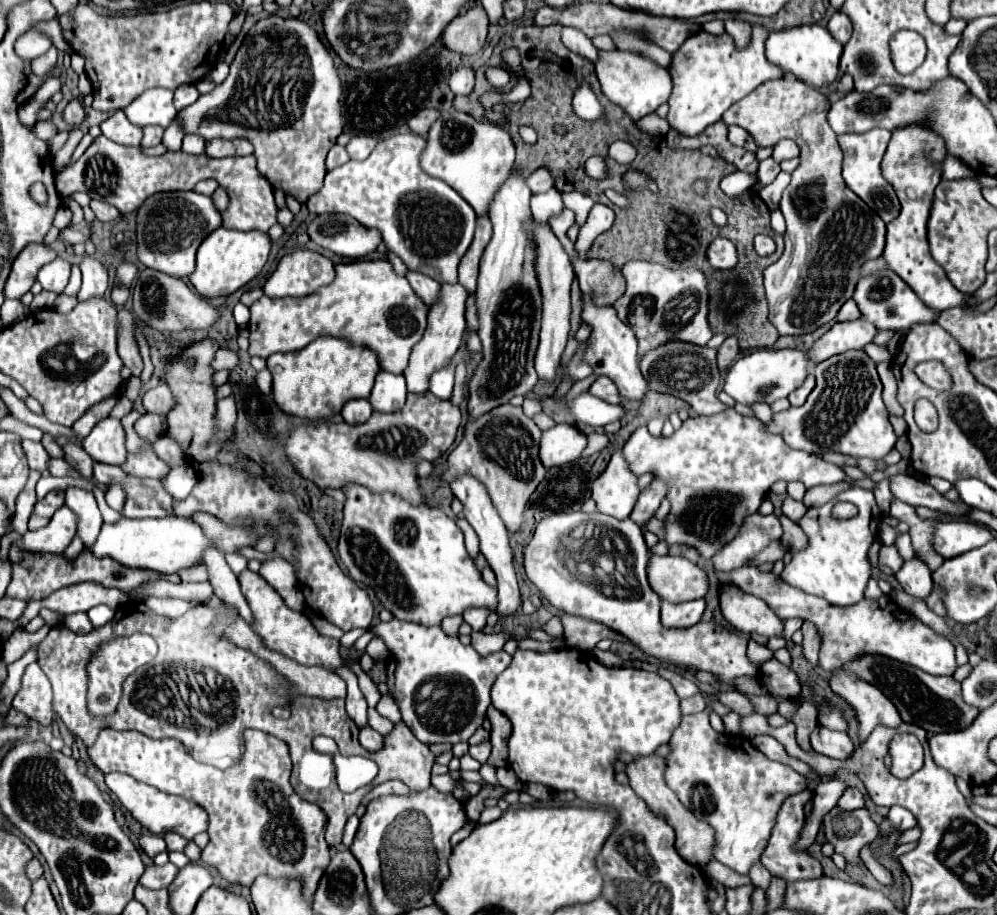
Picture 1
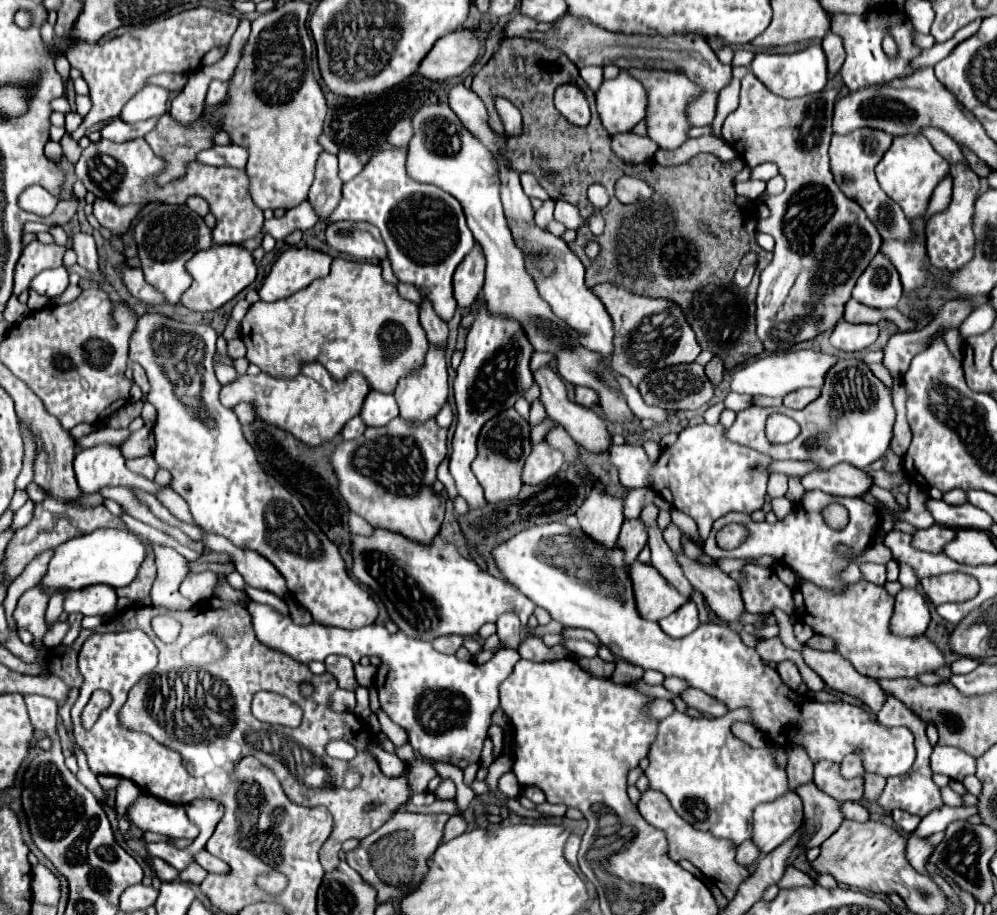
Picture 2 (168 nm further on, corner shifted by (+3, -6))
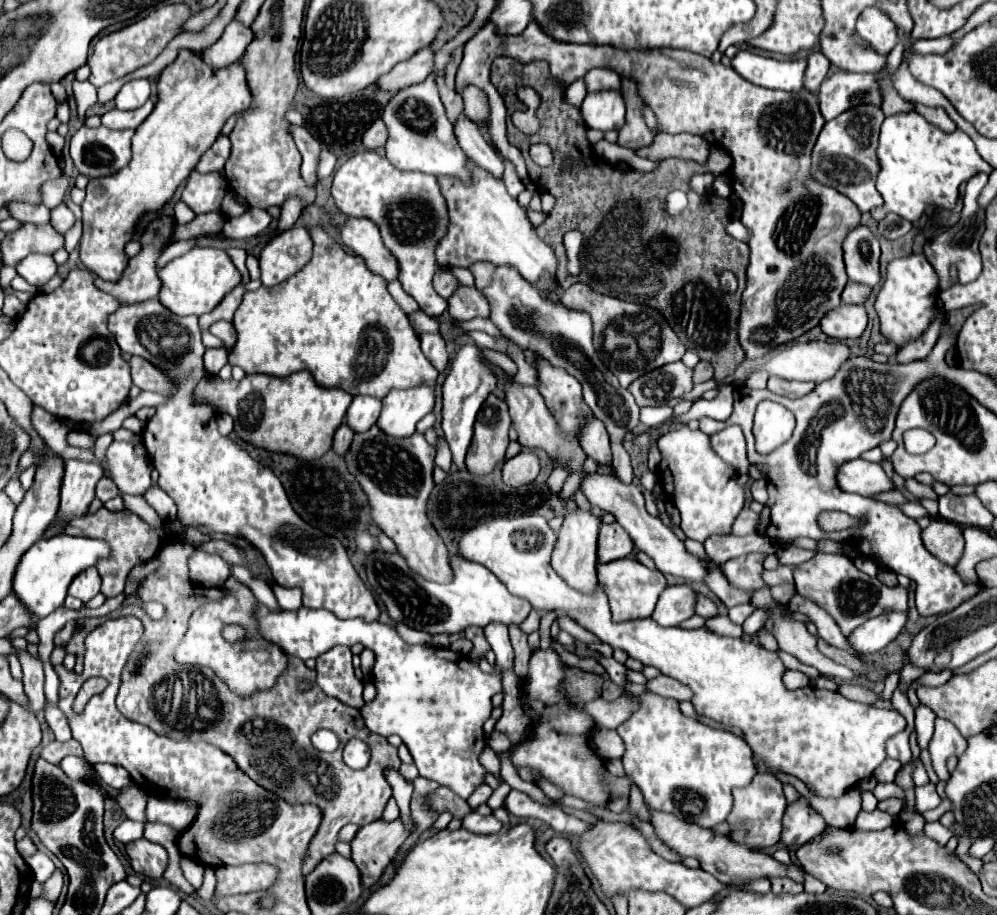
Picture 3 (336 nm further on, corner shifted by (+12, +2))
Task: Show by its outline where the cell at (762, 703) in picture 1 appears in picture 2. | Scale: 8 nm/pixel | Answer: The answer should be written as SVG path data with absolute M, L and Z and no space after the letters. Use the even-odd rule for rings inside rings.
M739 708L715 720L689 718L673 712L659 724L659 736L647 756L649 768L645 776L651 788L669 798L673 810L683 820L691 822L697 830L707 830L717 838L727 838L735 846L741 846L753 838L753 808L789 792L789 780L785 768L771 754L780 746L751 748L733 736L731 726L736 721L750 724L750 710Z

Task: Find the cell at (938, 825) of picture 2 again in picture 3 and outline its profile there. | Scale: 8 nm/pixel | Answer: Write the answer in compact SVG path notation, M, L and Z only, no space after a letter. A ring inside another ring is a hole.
M928 782L926 786L918 786L916 788L916 806L920 812L932 810L940 804L940 796L936 794L936 788L932 782Z

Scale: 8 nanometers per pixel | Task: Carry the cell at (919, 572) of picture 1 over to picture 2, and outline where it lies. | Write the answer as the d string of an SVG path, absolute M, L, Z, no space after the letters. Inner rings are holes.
M903 588L895 602L895 614L893 614L893 634L899 636L917 636L923 634L931 622L929 604L927 598L915 590L915 588Z

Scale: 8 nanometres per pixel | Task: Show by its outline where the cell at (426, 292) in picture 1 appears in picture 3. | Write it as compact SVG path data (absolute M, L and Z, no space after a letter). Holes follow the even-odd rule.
M422 334L420 342L422 342L422 352L432 362L432 366L438 372L444 372L448 368L448 352L446 352L446 344L444 344L442 336Z

